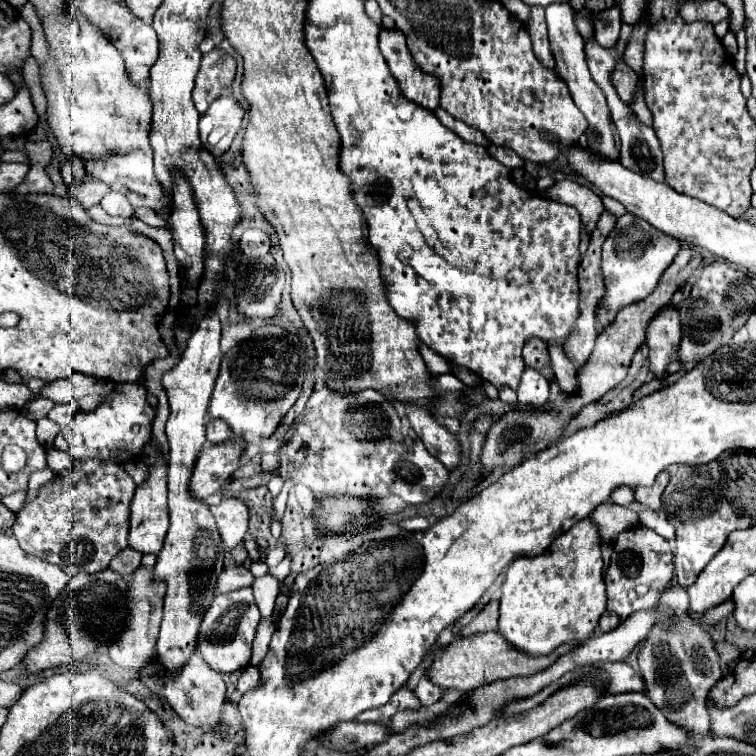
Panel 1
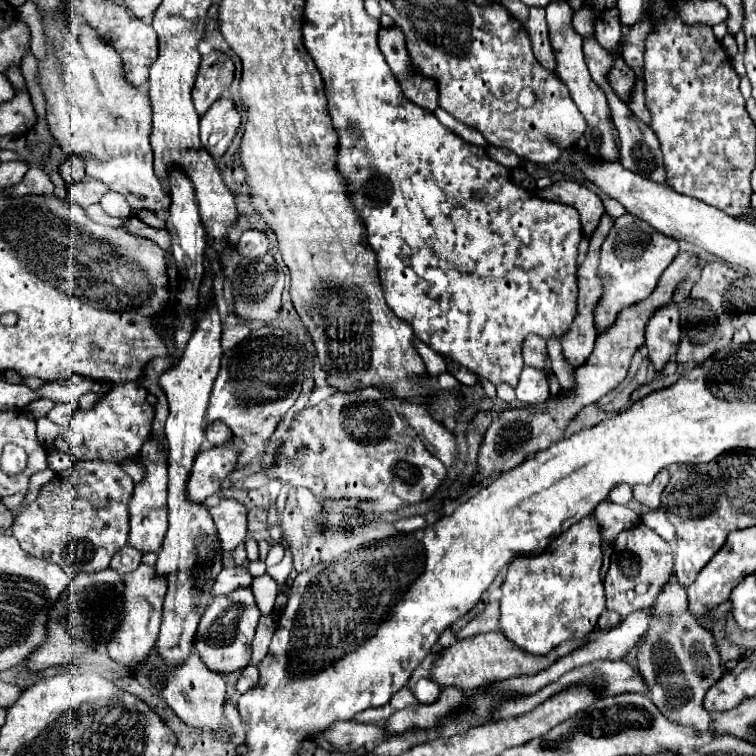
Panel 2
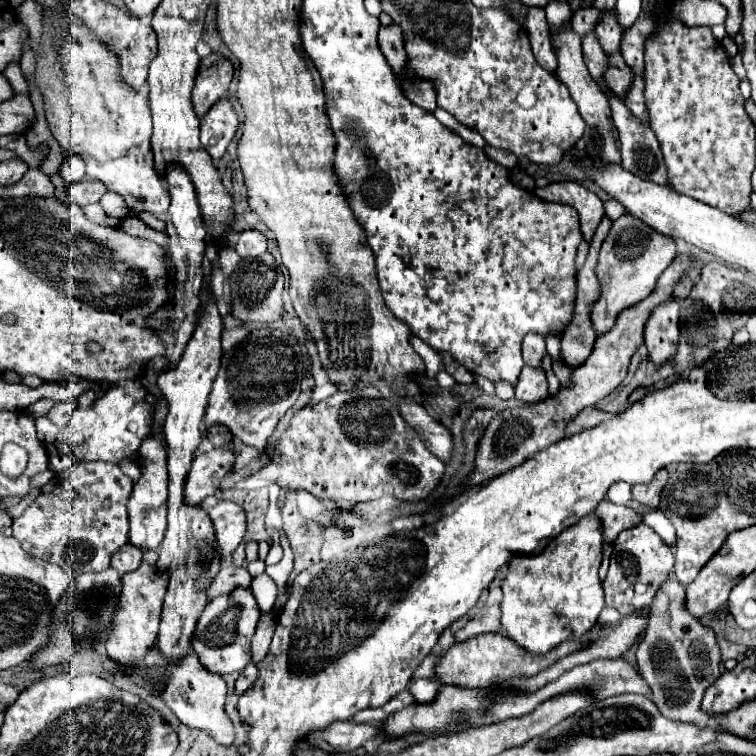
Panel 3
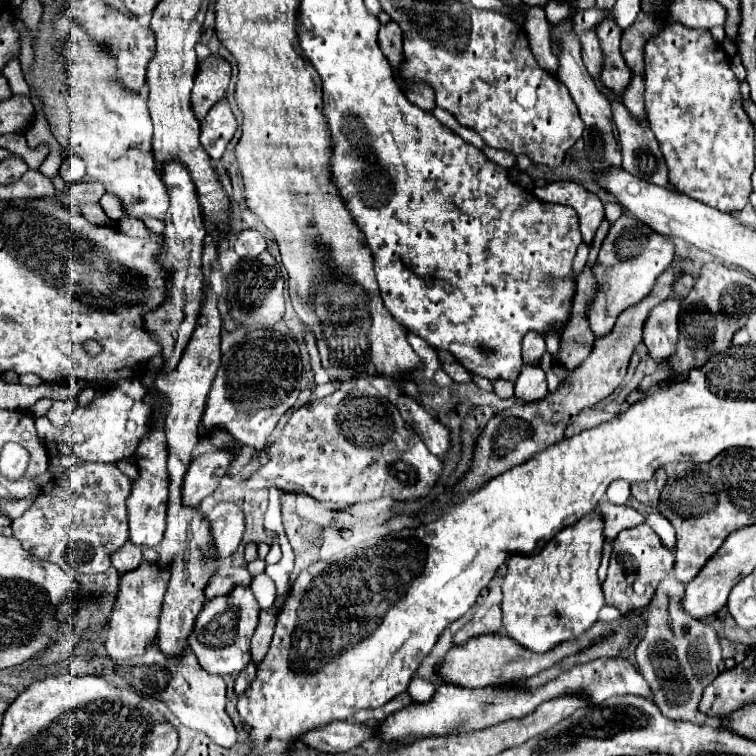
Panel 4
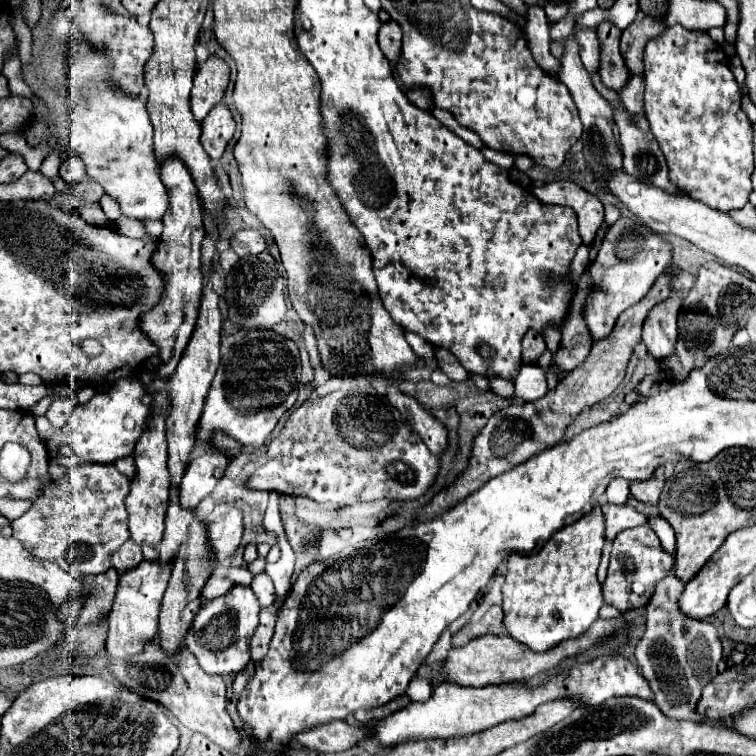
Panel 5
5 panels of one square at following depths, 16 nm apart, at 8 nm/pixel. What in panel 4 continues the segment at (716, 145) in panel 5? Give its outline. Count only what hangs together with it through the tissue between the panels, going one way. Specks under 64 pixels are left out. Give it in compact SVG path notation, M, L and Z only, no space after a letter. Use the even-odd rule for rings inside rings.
M678 22L674 24L664 24L664 30L660 34L656 34L654 38L648 40L646 48L644 48L644 62L646 62L646 70L644 70L644 82L646 82L646 112L648 112L648 122L650 122L650 128L654 132L654 136L658 138L660 142L660 150L664 154L664 160L666 160L666 166L668 166L668 180L670 184L676 188L676 192L682 192L682 194L688 194L692 196L694 200L700 200L708 206L714 206L714 208L720 208L722 212L738 212L742 210L748 202L750 202L750 192L752 192L752 184L750 184L750 174L754 172L754 124L750 122L748 114L744 112L742 108L742 94L740 94L740 88L738 88L738 78L734 76L732 68L730 68L730 58L726 56L724 48L712 38L710 30L708 28L686 28Z

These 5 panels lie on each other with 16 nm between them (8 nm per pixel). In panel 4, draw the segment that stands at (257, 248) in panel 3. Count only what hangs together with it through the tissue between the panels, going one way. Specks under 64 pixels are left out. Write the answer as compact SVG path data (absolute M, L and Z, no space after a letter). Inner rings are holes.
M242 230L238 232L234 250L238 256L260 256L266 250L266 238L258 230Z

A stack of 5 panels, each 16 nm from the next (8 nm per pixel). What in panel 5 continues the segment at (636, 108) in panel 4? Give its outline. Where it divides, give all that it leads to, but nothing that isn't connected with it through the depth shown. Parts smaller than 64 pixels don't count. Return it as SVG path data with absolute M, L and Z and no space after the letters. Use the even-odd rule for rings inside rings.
M634 74L630 76L628 84L624 86L624 90L620 92L622 104L632 112L632 114L640 114L644 116L644 78Z

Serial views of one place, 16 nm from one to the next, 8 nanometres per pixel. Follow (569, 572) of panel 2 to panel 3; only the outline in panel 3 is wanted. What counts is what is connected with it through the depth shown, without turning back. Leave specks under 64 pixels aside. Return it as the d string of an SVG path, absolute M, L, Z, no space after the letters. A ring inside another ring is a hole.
M596 514L558 534L544 552L516 556L502 582L502 630L532 654L546 654L566 640L580 640L598 622L604 608L604 588L598 578L602 564L602 524Z

